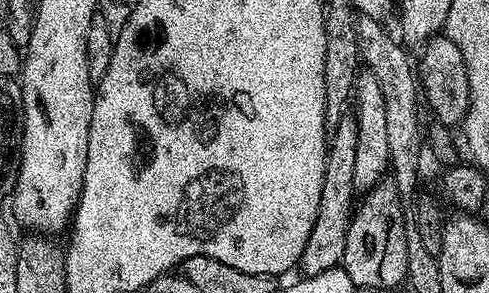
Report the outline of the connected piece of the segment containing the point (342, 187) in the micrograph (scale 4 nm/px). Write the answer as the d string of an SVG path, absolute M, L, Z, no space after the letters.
M352 115L342 116L331 132L331 139L325 153L325 173L323 174L323 190L319 194L319 210L315 210L315 226L311 226L311 238L307 238L307 246L303 246L303 254L299 265L302 277L323 274L323 270L338 267L343 258L343 250L347 250L347 230L353 217L355 207L355 146L357 145L357 122Z

